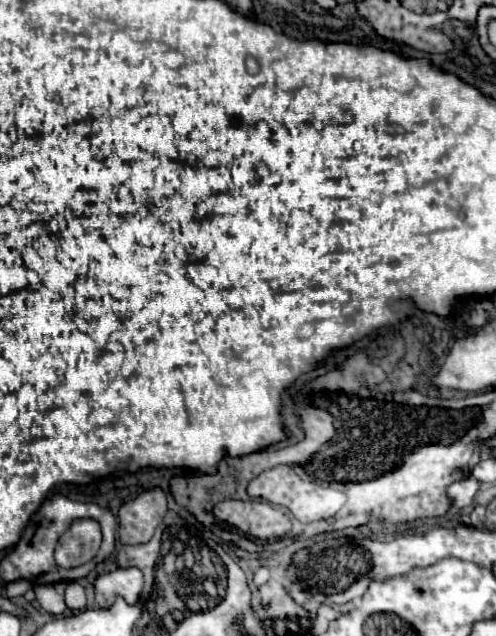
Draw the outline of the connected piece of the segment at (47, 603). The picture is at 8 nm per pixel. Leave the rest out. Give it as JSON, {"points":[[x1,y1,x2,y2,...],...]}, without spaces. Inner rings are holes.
{"points":[[35,585,33,587,37,601,41,603,41,607,53,615,61,615,65,611,65,601,63,595,59,595,53,585]]}

